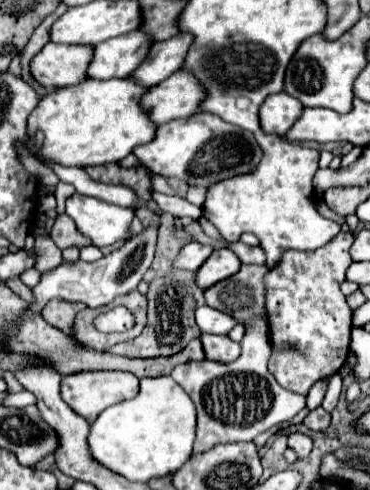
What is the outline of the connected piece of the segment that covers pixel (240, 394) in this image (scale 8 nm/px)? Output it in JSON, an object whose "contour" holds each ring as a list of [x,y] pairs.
{"contour":[[[255,320],[251,330],[241,340],[241,356],[231,364],[219,364],[211,360],[185,362],[175,366],[171,378],[183,386],[197,408],[197,440],[193,454],[207,452],[217,444],[251,442],[271,426],[291,420],[305,408],[305,396],[283,390],[267,368],[271,346],[267,342],[267,324]]]}

